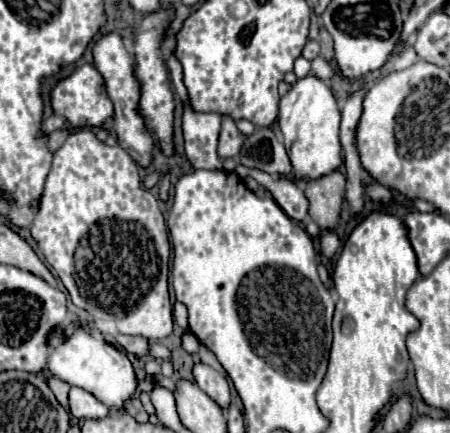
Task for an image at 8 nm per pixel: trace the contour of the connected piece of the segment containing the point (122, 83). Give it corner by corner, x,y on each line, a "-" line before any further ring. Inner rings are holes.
106,33
102,35
94,49
94,67
100,71
100,75
104,77
106,83
106,91
110,101
114,103
114,131
118,133
118,143
124,151
128,151
128,155
140,163
142,167
146,167
150,163
150,151
154,147
154,137
144,129
144,121
142,117
138,117
138,99
140,99
140,85
134,77
134,61
128,55
128,51
122,45
122,39
118,33

